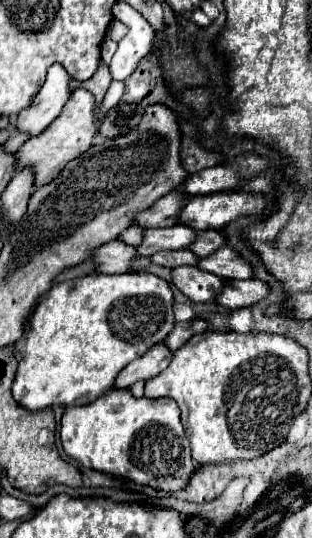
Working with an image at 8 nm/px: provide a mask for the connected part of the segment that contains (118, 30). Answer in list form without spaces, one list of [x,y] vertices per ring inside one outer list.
[[[114,19],[114,21],[112,21],[112,25],[110,25],[110,31],[108,31],[108,37],[110,37],[112,41],[116,41],[116,43],[118,43],[126,33],[128,33],[126,25],[124,25],[124,23],[120,23],[118,19]]]

